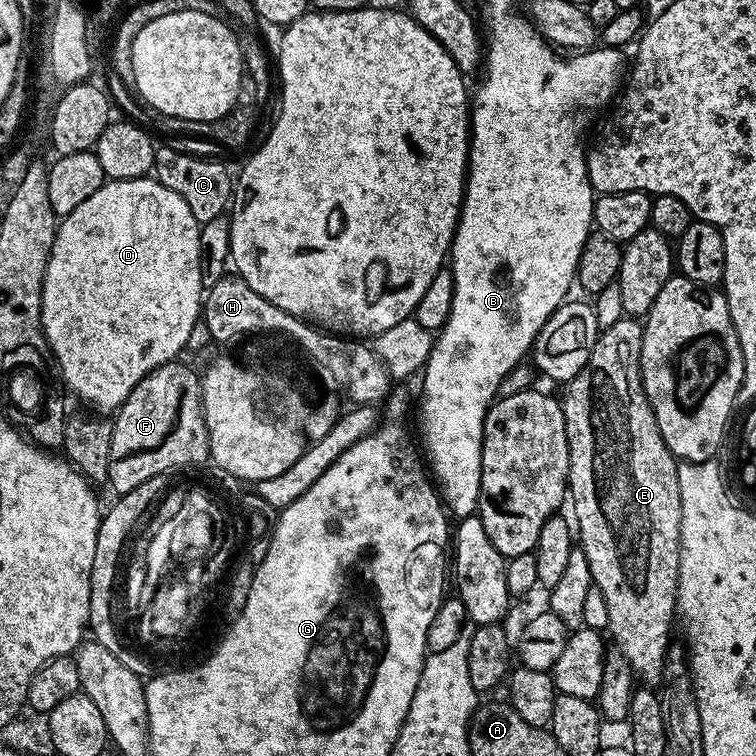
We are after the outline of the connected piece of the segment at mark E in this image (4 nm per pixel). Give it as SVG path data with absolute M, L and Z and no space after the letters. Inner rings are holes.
M625 318L614 322L614 326L603 329L597 335L594 346L590 350L590 358L586 366L573 380L567 381L568 388L562 395L564 406L564 425L566 426L566 438L568 439L568 492L570 504L572 500L572 512L576 515L574 528L578 533L579 547L584 549L586 562L590 562L590 574L595 587L602 590L602 596L606 598L606 608L610 610L607 631L612 632L611 643L622 654L626 654L626 662L630 662L632 671L636 673L637 681L648 686L656 686L660 679L663 681L668 666L668 649L673 643L672 615L677 615L676 587L678 586L678 574L680 573L680 511L682 510L682 498L678 490L678 461L672 452L662 442L662 434L658 430L658 422L654 418L654 410L644 393L642 386L642 374L640 373L640 355L642 354L643 323L636 318Z

